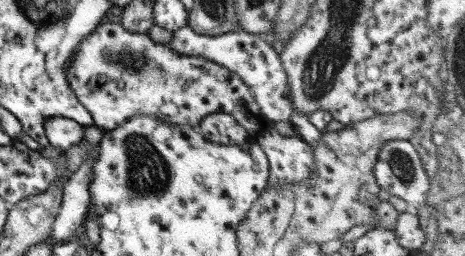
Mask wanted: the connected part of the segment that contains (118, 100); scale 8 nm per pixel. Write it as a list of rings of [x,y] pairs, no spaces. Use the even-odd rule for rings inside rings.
[[[112,18],[90,33],[73,53],[66,81],[90,114],[94,127],[107,131],[132,116],[152,116],[173,126],[197,128],[204,116],[224,112],[238,122],[248,141],[258,143],[264,151],[270,172],[267,186],[276,188],[310,178],[314,168],[310,144],[302,138],[278,134],[272,121],[260,117],[248,86],[224,66],[171,52],[165,45],[151,42],[145,33],[128,31]]]

